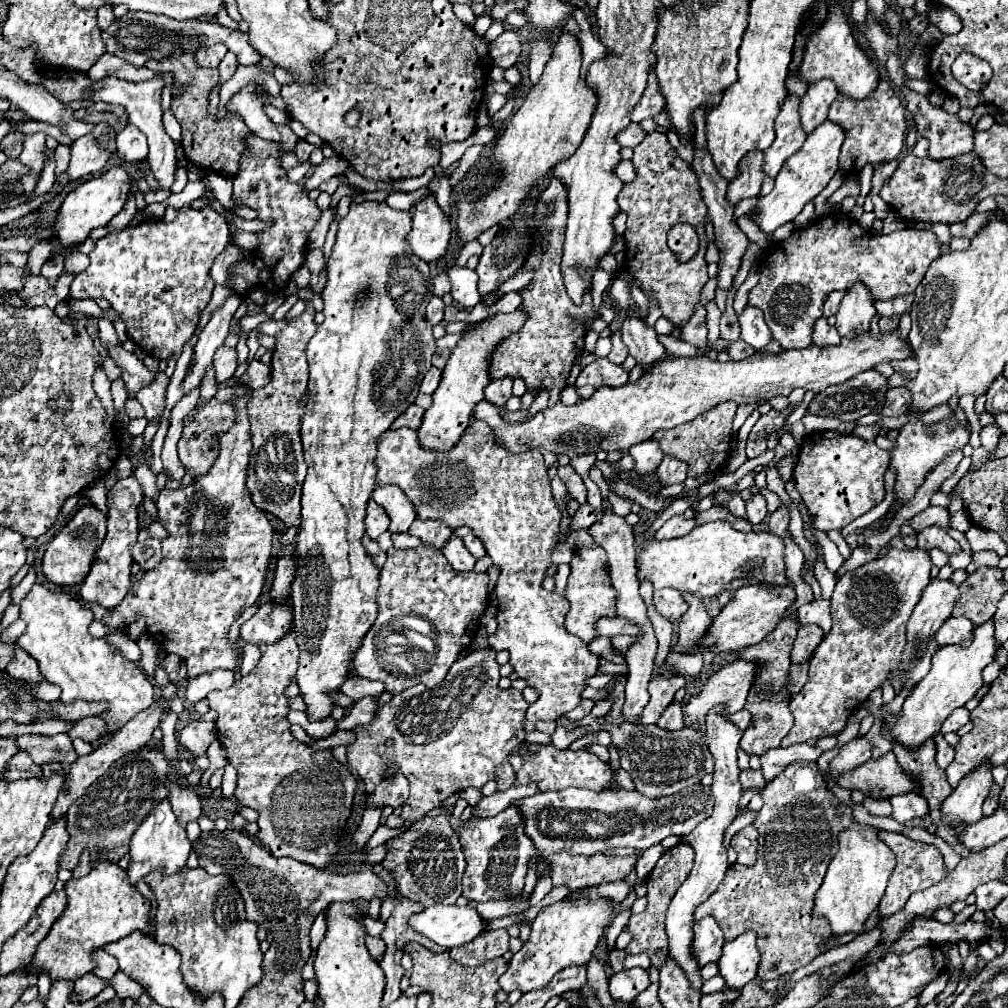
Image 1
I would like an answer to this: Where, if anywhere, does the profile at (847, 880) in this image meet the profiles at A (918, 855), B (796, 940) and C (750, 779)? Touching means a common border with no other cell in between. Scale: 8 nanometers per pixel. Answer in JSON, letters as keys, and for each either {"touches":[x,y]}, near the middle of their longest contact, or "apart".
{"A":{"touches":[892,870]},"B":{"touches":[823,879]},"C":"apart"}

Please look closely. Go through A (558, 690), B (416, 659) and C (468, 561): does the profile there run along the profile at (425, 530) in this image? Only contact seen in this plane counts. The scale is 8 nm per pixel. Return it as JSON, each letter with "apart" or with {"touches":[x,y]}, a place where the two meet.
{"A":{"touches":[436,519]},"B":{"touches":[431,544]},"C":{"touches":[446,540]}}

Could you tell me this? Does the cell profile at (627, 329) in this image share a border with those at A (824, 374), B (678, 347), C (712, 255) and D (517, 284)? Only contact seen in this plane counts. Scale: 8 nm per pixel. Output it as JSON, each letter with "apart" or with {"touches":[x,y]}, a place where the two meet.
{"A":{"touches":[656,362]},"B":{"touches":[662,344]},"C":"apart","D":"apart"}

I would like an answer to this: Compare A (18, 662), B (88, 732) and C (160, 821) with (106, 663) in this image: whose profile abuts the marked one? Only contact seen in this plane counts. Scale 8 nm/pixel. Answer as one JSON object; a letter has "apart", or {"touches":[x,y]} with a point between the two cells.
{"A":{"touches":[34,659]},"B":{"touches":[103,724]},"C":"apart"}

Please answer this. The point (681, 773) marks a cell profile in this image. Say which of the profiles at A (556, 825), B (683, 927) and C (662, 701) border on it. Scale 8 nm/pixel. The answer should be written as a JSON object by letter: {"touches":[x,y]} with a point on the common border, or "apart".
{"A":{"touches":[665,795]},"B":{"touches":[710,753]},"C":{"touches":[647,724]}}

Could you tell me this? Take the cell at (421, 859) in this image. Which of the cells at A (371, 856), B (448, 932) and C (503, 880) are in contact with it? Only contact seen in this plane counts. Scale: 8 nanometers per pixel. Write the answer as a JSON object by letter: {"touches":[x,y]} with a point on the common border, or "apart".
{"A":{"touches":[385,855]},"B":{"touches":[439,903]},"C":{"touches":[465,863]}}

